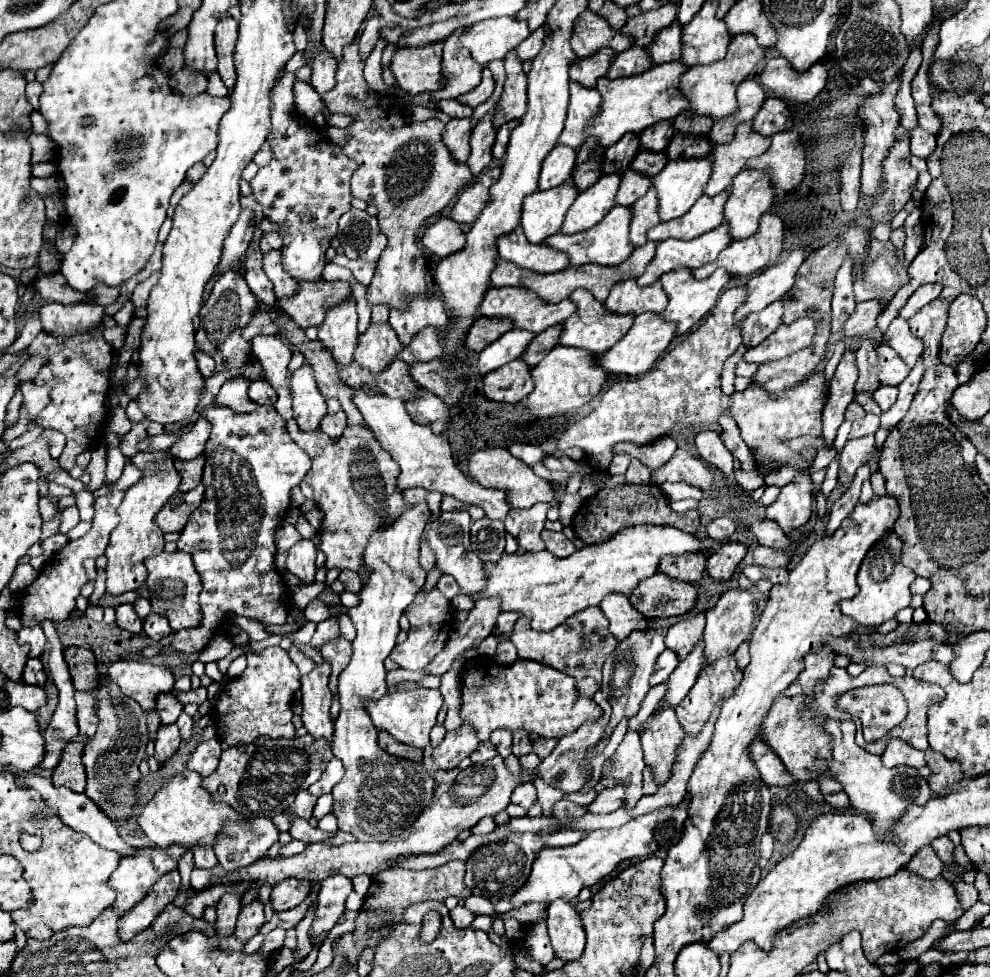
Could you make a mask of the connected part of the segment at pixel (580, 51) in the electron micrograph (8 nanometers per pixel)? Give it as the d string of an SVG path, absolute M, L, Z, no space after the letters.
M584 10L584 14L580 14L574 22L572 50L576 52L576 56L586 58L604 46L616 52L622 52L634 46L634 38L624 36L618 30L612 30L612 26L604 22L604 18L600 18L598 14L592 14L590 10Z

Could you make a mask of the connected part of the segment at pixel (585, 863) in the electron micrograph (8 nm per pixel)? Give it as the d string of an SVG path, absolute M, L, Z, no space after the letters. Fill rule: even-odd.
M666 806L664 810L654 810L646 816L640 816L636 820L630 820L628 824L614 828L614 830L594 830L588 836L584 836L580 842L568 848L542 848L538 858L534 860L532 874L528 882L510 898L512 904L518 908L528 902L546 902L550 904L556 898L562 898L570 902L578 896L578 892L584 886L594 886L600 882L606 874L610 874L618 862L630 860L630 858L646 858L654 854L656 850L668 850L680 840L682 824L676 830L674 826L674 810L672 806ZM654 838L654 844L652 844ZM654 850L654 852L652 852Z

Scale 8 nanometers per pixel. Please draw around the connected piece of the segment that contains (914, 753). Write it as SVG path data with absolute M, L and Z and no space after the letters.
M890 738L884 754L882 754L884 766L912 766L912 768L922 768L924 766L924 752L912 748L910 744Z

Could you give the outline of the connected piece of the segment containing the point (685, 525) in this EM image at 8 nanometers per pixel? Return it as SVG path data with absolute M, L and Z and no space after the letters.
M622 484L612 490L602 488L592 498L584 500L572 520L574 532L584 544L606 542L614 534L618 534L622 528L628 528L634 524L668 524L678 530L696 534L696 530L700 526L700 514L698 512L696 514L694 512L684 512L684 514L674 512L670 508L668 498L664 496L660 486L656 486L656 484L648 484L648 486L646 484Z

